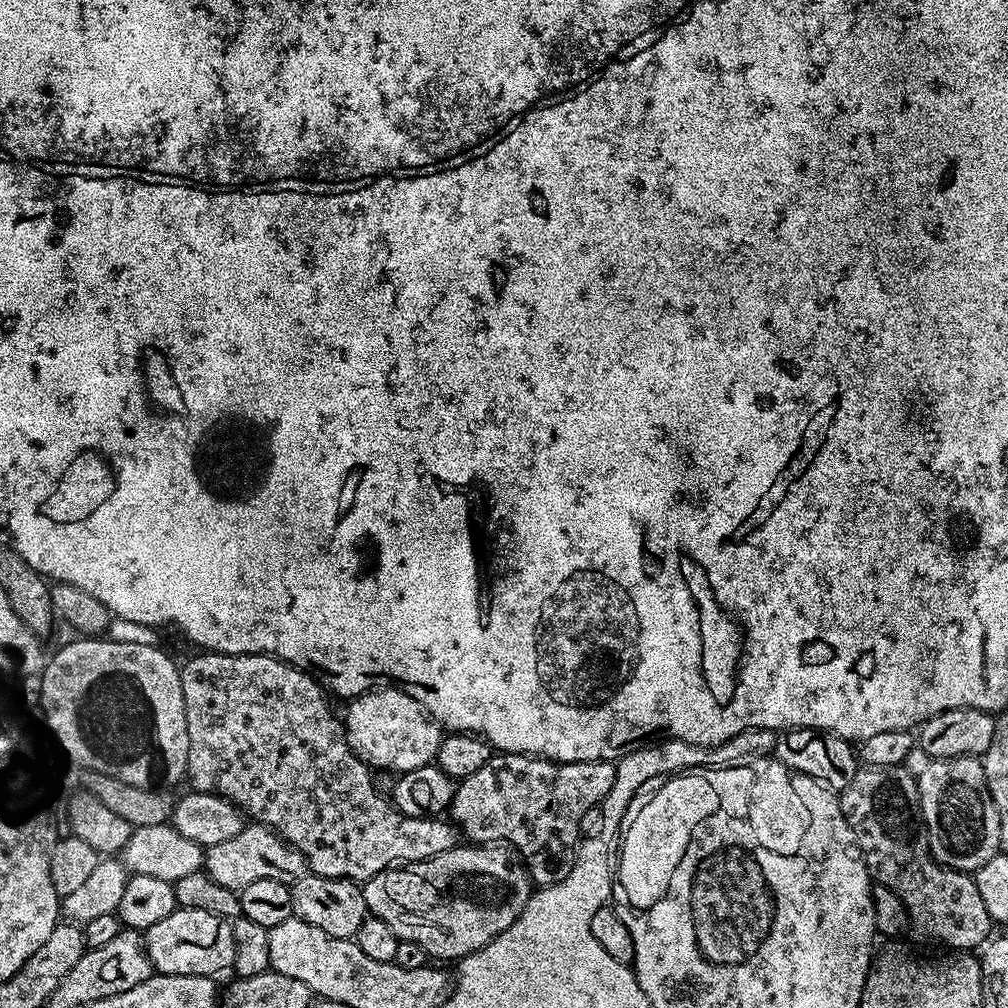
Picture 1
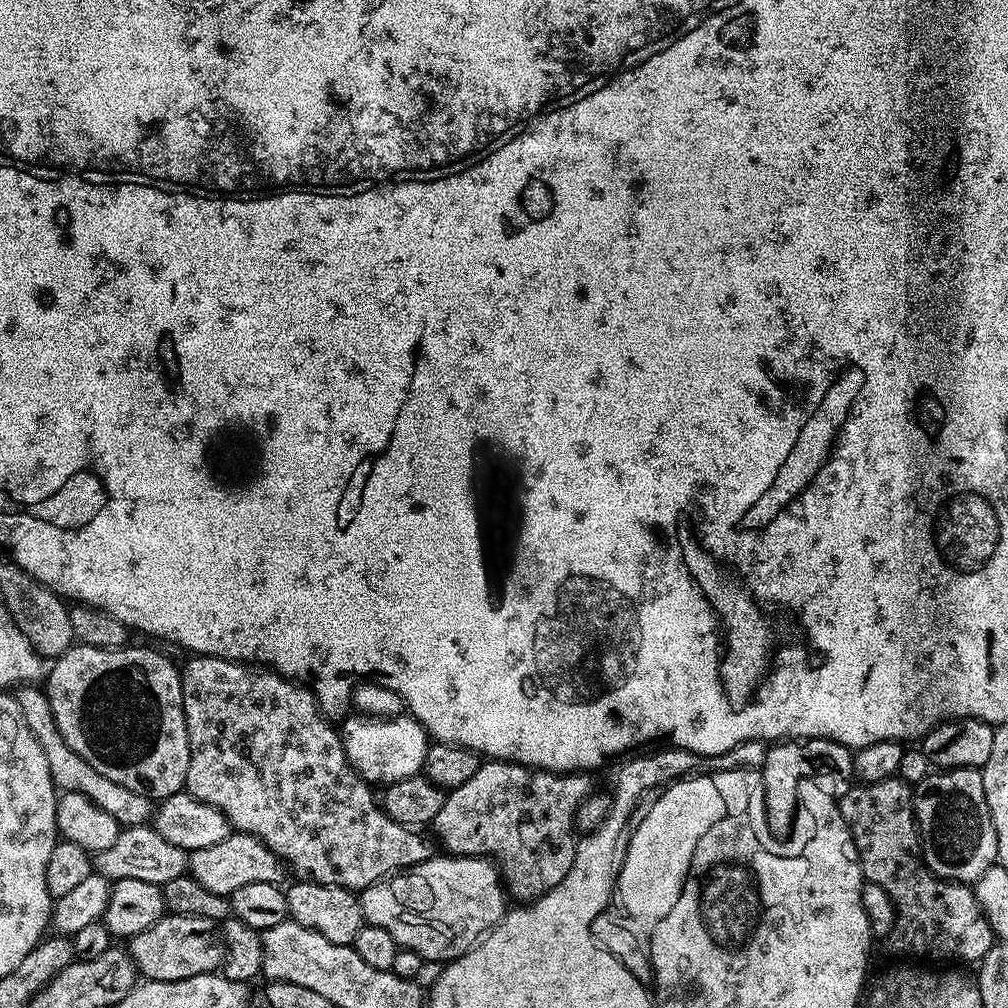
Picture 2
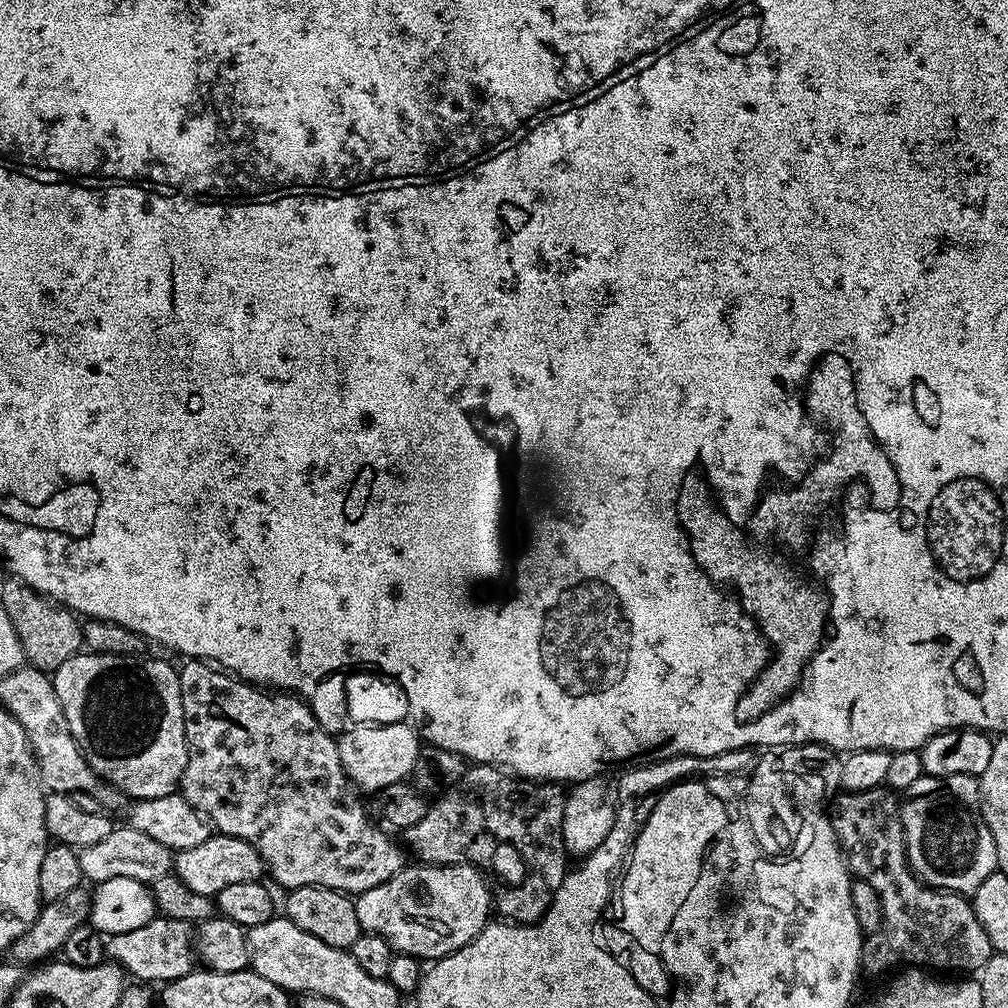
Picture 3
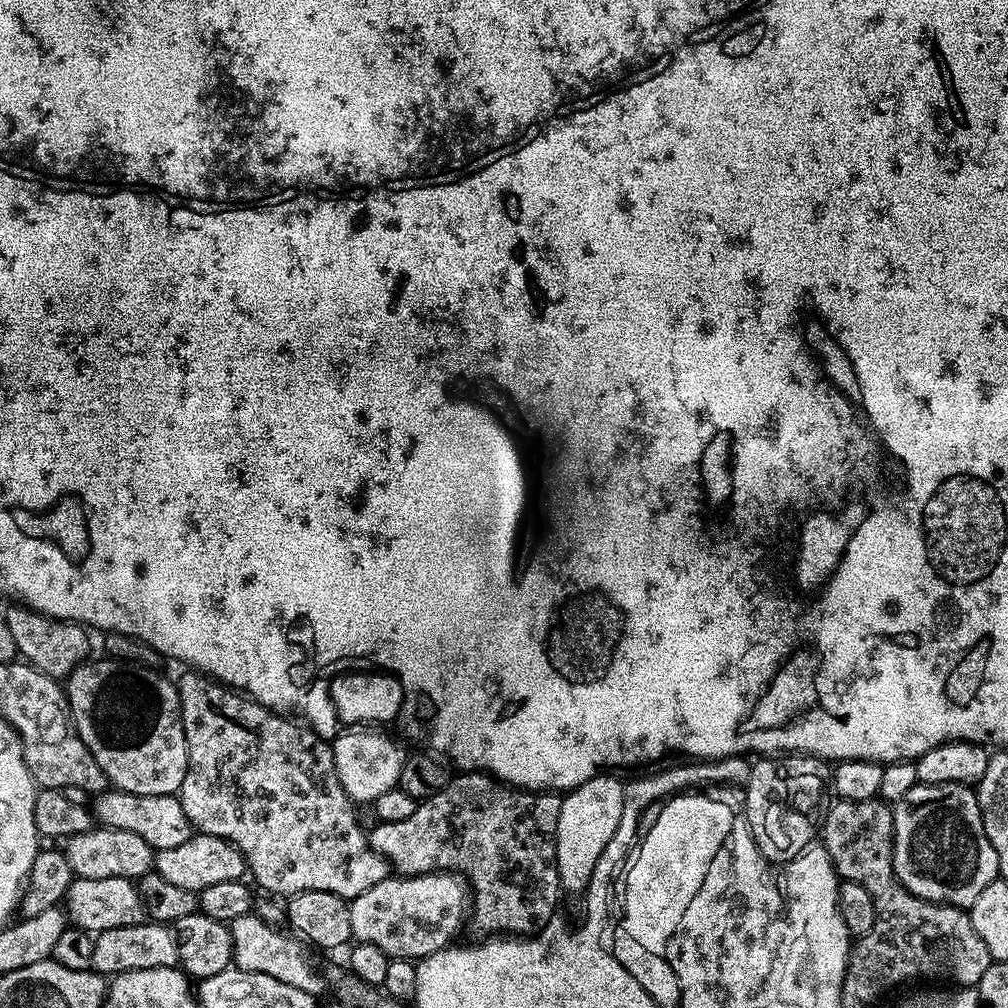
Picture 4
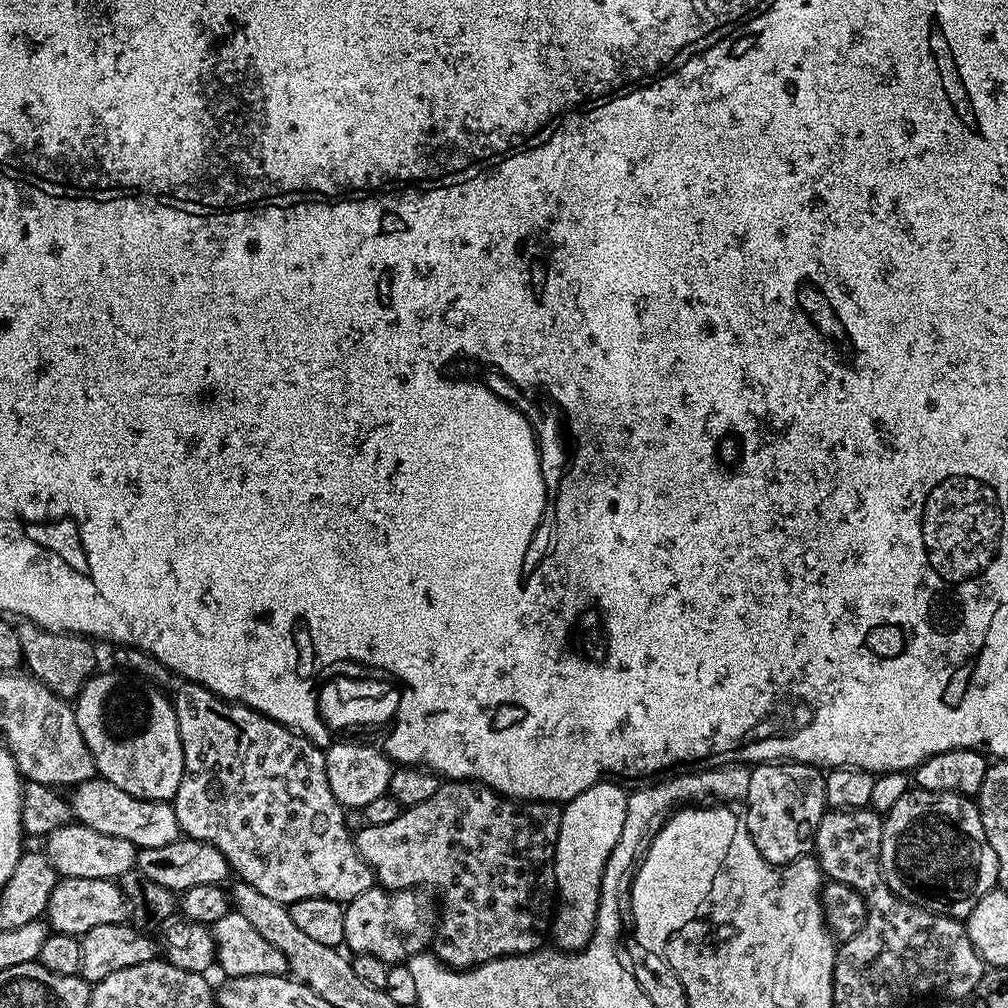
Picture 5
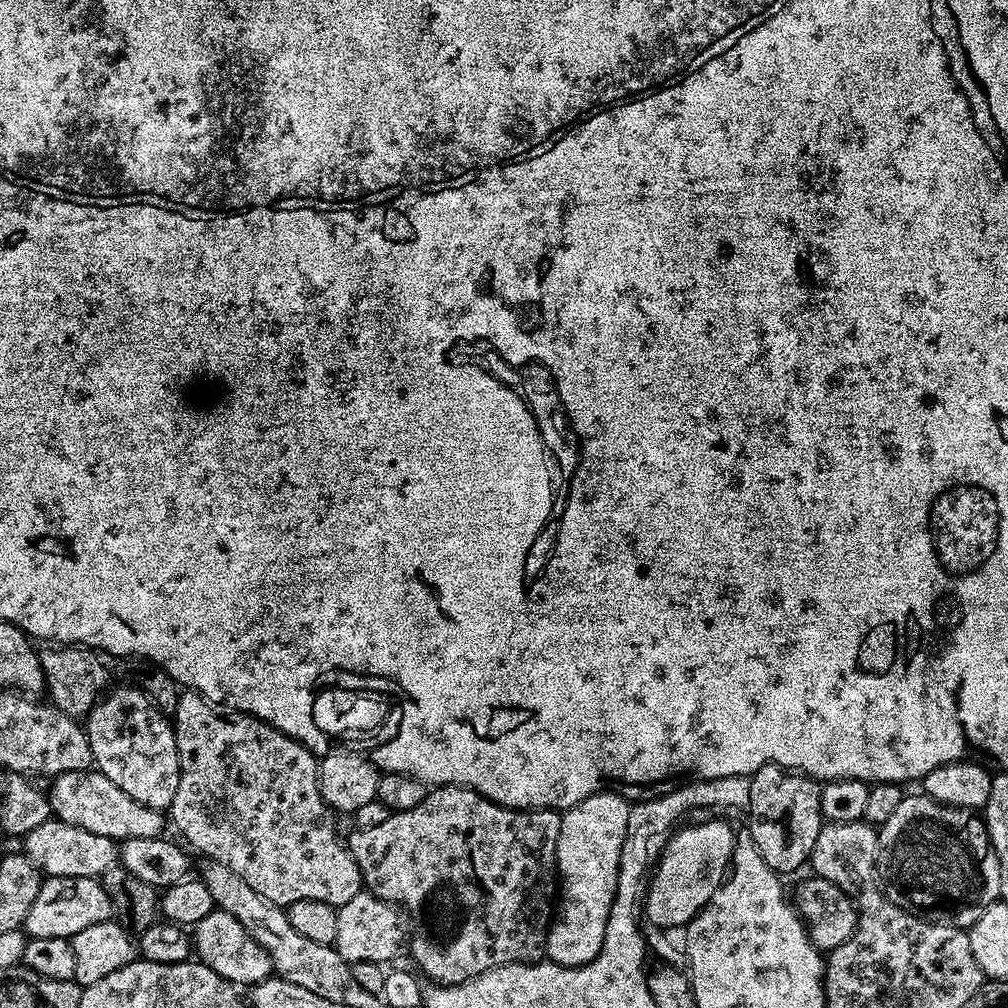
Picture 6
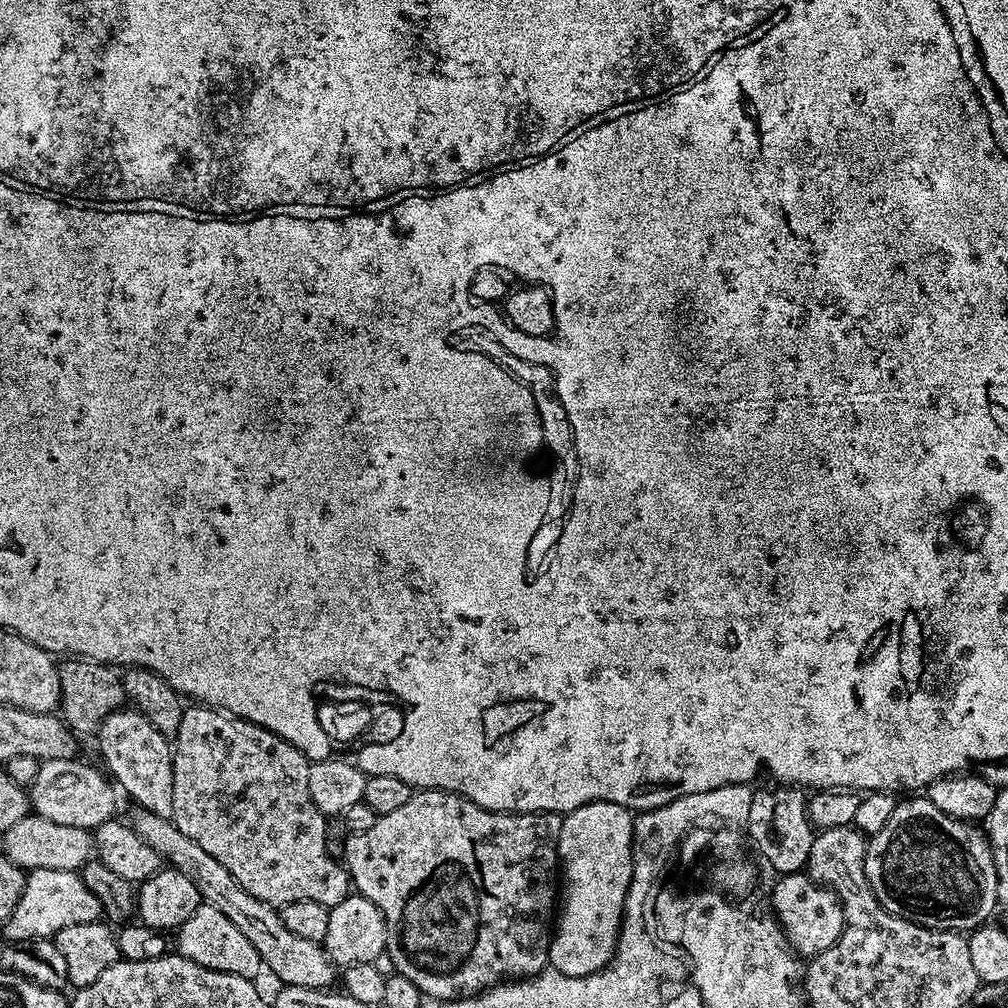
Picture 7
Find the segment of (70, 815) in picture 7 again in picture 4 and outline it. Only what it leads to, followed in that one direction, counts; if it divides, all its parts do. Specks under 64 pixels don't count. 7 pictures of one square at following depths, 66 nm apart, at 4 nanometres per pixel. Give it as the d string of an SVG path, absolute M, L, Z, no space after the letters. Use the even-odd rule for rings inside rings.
M105 790L95 797L94 816L103 827L114 830L130 830L130 834L138 834L142 842L146 842L153 850L170 850L174 846L182 846L194 835L190 818L186 818L186 810L182 810L179 795L153 794L147 795Z

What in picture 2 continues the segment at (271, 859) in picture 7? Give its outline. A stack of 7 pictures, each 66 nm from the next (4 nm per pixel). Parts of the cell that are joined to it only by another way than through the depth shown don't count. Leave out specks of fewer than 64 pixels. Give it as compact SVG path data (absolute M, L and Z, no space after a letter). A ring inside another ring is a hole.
M192 654L187 658L189 660L182 664L179 671L190 754L186 790L191 796L222 810L222 814L235 831L257 836L267 848L274 850L276 857L284 861L291 871L293 868L297 872L295 875L299 879L309 880L315 884L329 884L330 886L363 890L403 869L413 868L416 864L432 859L434 855L433 841L431 839L429 839L430 841L423 840L417 829L407 828L391 820L384 813L377 797L376 800L372 797L373 785L369 784L367 780L363 780L346 758L346 750L340 741L337 725L329 720L324 711L320 709L320 704L316 701L316 695L313 694L311 688L297 684L295 680L289 680L287 676L282 676L278 672L261 670L248 662L223 660L217 656L201 656L199 654Z

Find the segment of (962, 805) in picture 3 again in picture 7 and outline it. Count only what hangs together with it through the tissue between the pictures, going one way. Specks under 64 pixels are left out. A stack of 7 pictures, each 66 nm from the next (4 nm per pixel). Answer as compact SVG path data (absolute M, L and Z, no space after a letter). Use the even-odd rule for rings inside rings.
M916 798L901 799L896 805L894 814L890 814L890 822L880 824L877 827L877 832L870 836L868 840L868 853L864 859L864 869L866 870L866 878L870 882L870 890L874 890L878 902L883 908L890 910L890 914L894 914L903 920L920 924L923 928L933 928L939 932L958 932L964 934L969 930L981 927L991 917L988 915L995 908L998 908L996 897L998 894L998 878L996 877L995 870L995 856L992 853L985 829L967 820L950 818L950 814L942 814L942 810L938 810L938 806L934 806L934 802L930 802L927 798L920 798L920 800L912 799Z

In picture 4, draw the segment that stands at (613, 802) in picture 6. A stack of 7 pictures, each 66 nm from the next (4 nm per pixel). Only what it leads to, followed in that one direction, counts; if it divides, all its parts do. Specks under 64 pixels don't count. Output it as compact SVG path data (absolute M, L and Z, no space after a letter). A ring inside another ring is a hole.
M612 774L590 778L590 782L569 791L561 799L556 823L556 865L565 893L583 893L587 889L594 868L598 866L598 858L602 858L606 844L614 838L618 822L622 822L623 809L624 784Z

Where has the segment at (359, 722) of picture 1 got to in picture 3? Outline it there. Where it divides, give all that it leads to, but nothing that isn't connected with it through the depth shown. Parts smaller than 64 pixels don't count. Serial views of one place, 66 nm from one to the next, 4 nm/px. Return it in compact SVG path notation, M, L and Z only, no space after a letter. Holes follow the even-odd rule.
M401 722L345 727L339 733L336 745L338 758L357 789L364 794L379 794L386 786L411 777L422 741L411 723Z

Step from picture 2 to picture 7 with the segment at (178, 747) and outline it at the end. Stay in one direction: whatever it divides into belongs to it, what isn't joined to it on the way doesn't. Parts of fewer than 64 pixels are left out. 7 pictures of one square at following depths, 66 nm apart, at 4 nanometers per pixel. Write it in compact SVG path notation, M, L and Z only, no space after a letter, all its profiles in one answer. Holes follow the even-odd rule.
M123 708L112 712L104 721L101 721L100 731L96 734L100 746L100 754L104 762L103 767L111 779L134 800L135 805L150 810L159 817L171 819L173 814L173 749L169 739L158 733L140 712L134 708Z

